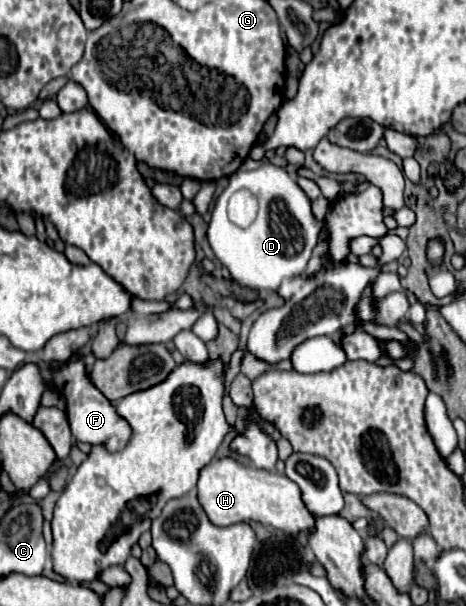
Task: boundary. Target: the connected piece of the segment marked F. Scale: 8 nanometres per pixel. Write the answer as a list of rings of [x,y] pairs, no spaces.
[[[74,355],[70,359],[70,363],[66,363],[66,365],[52,363],[52,367],[58,369],[52,373],[52,383],[62,393],[62,397],[68,401],[68,421],[70,421],[74,439],[90,443],[90,445],[106,445],[110,451],[122,449],[130,439],[130,427],[124,419],[118,417],[116,409],[110,405],[110,401],[90,383],[88,375],[84,373],[82,359],[78,355]]]

